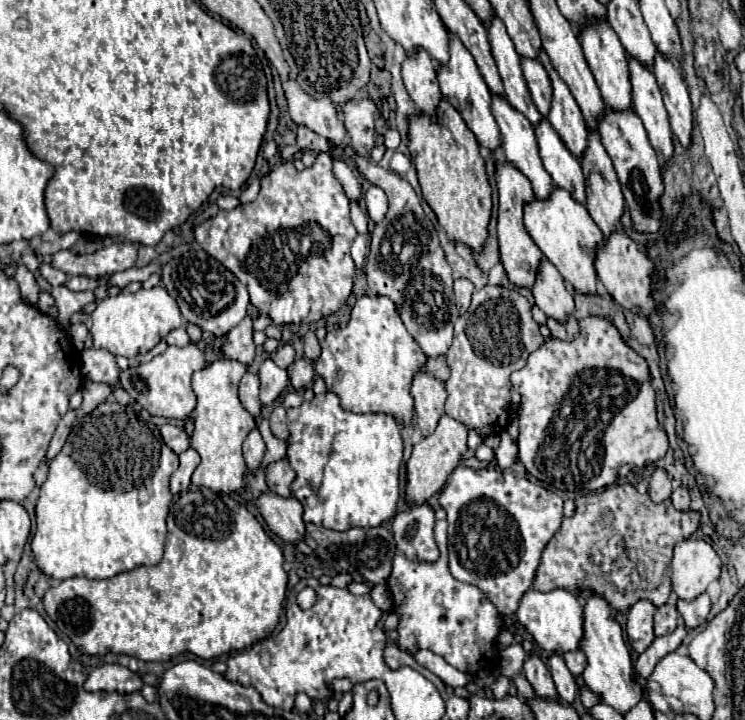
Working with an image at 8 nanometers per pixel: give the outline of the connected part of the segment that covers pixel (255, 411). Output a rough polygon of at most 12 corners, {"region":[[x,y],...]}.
{"region":[[247,371],[239,383],[241,405],[261,417],[259,377]]}

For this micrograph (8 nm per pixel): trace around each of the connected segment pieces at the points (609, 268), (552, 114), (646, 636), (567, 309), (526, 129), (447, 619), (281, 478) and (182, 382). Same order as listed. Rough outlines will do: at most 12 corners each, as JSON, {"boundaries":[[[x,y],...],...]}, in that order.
{"boundaries":[[[613,231],[595,247],[595,271],[611,297],[649,317],[653,263]],[[543,49],[553,99],[549,123],[575,157],[587,147],[587,125],[569,87]],[[637,601],[627,613],[625,635],[635,653],[655,639],[655,605]],[[541,259],[531,287],[535,305],[565,323],[573,295],[557,267]],[[501,95],[491,111],[507,161],[549,197],[553,181],[539,159],[535,131]],[[395,553],[397,645],[475,675],[499,659],[495,605],[447,567]],[[287,459],[267,465],[269,491],[289,497],[295,471]],[[195,343],[121,373],[151,415],[185,419],[197,403]]]}

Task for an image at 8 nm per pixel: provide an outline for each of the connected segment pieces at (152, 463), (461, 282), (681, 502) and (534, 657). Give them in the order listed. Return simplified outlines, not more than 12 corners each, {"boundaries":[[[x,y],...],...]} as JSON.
{"boundaries":[[[101,403],[51,459],[53,579],[157,565],[179,457]],[[455,281],[455,303],[461,315],[469,309],[473,283]],[[677,487],[671,501],[679,511],[689,509],[689,491]],[[535,651],[523,663],[523,675],[537,695],[557,697],[553,679]]]}

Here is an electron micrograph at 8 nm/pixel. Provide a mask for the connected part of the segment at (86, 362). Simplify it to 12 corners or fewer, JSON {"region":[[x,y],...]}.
{"region":[[83,349],[85,379],[119,383],[115,357],[105,349]]}

